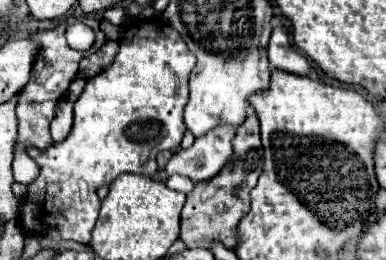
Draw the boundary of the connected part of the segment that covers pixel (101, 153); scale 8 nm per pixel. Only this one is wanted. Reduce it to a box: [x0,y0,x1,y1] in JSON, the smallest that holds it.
[18,20,196,244]

